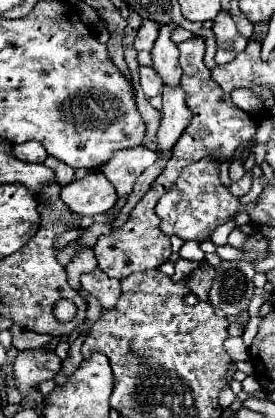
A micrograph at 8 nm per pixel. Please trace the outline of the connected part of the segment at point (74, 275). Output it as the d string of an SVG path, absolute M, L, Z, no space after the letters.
M83 250L81 254L77 254L71 264L65 268L67 270L67 280L69 280L69 286L75 288L75 290L81 290L81 274L85 272L91 272L97 268L97 260L93 256L93 250Z

